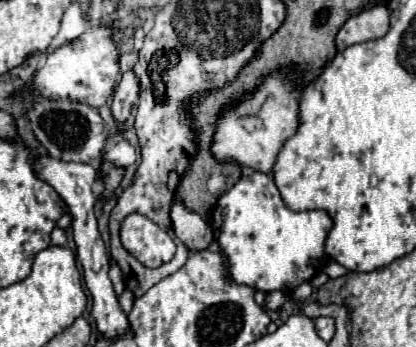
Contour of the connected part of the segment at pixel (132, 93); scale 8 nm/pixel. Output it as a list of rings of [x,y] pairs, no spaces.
[[[129,70],[123,74],[119,86],[113,92],[113,98],[111,98],[113,118],[119,122],[125,122],[129,112],[131,112],[131,106],[135,104],[137,98],[139,98],[139,80],[137,80],[135,72]]]

